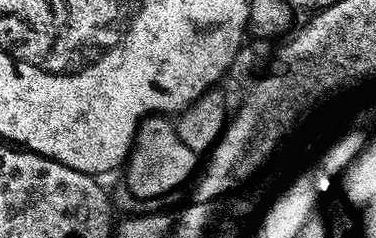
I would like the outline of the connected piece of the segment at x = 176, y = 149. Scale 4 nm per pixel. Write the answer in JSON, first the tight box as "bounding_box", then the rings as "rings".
{"bounding_box":[125,114,199,199],"rings":[[[149,114],[140,121],[125,167],[126,189],[143,199],[158,199],[179,186],[184,187],[195,174],[199,156],[181,142],[176,125],[166,115]]]}

